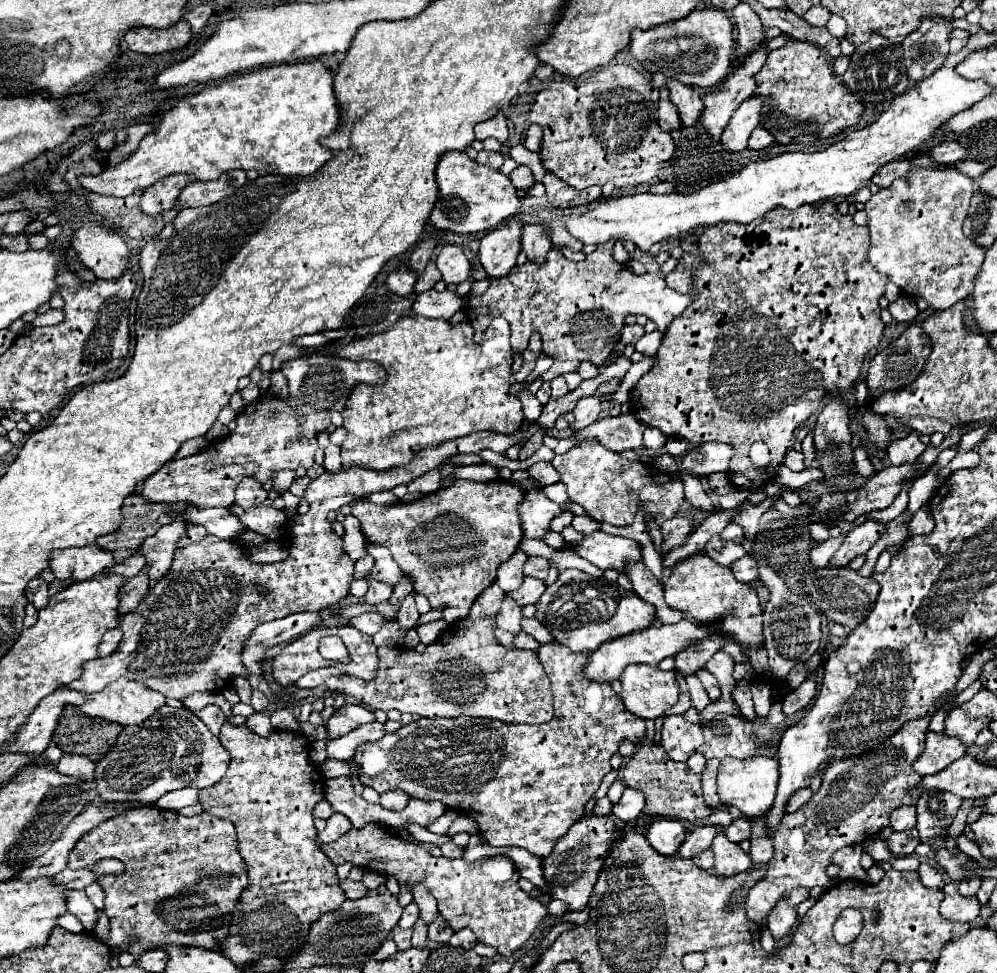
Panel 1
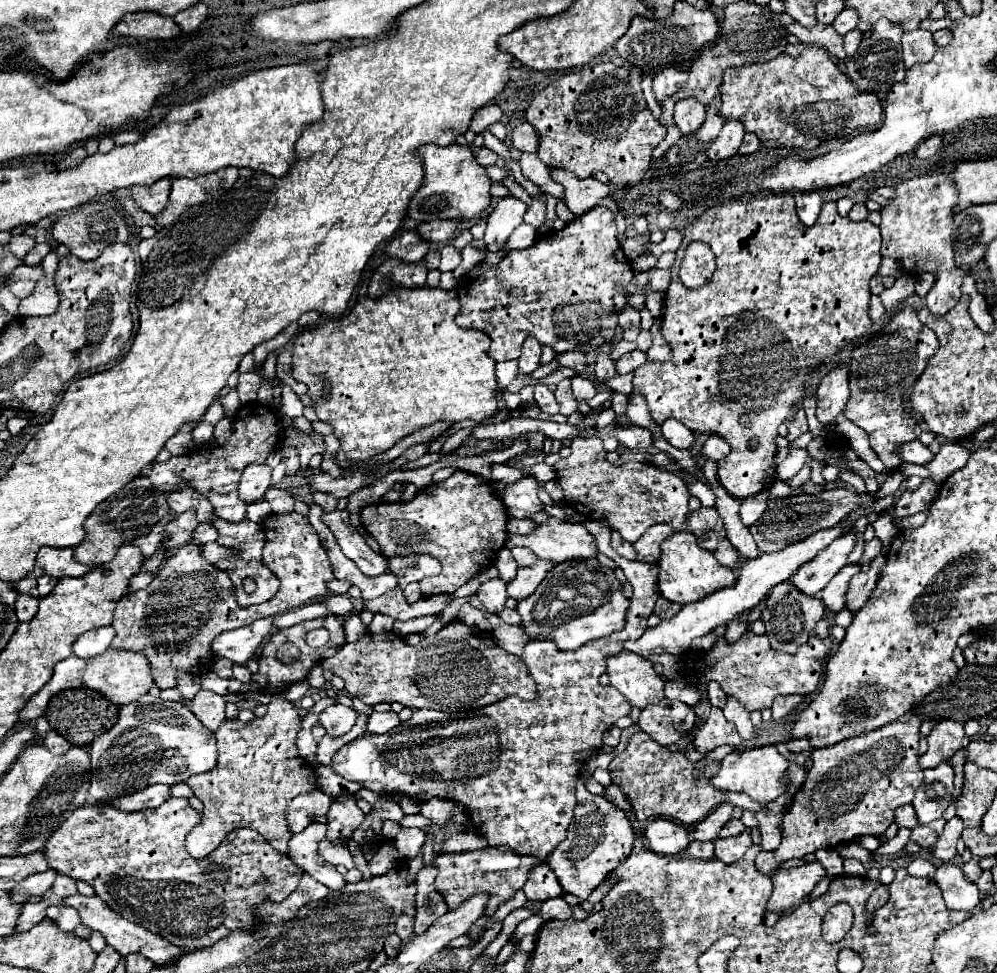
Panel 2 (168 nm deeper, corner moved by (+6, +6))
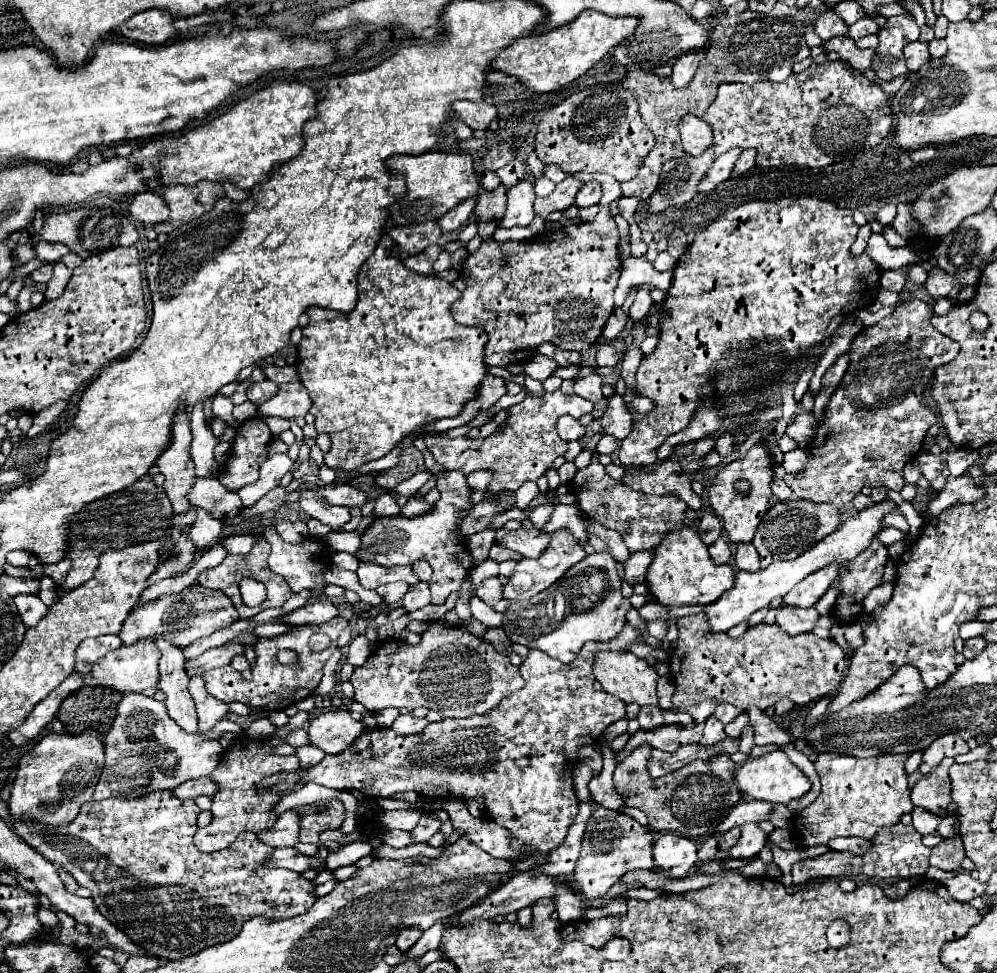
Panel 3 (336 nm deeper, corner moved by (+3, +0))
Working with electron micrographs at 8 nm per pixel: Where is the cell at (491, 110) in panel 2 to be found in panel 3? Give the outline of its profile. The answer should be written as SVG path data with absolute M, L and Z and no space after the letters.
M456 101L454 105L454 111L462 117L462 121L472 129L472 131L478 131L478 129L488 129L490 121L498 115L496 113L496 107L492 103L472 103L472 101Z

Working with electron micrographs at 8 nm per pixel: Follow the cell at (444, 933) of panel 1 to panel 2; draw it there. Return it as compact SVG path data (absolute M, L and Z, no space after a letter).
M427 865L417 875L417 917L415 917L415 935L421 935L437 921L441 915L447 913L447 903L443 897L433 889L435 881L435 867Z

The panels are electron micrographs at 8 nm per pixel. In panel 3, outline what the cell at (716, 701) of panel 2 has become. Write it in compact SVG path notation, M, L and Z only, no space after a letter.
M718 705L716 711L714 711L714 717L720 719L722 723L730 723L740 713L744 713L744 711L738 709L738 707L734 707L734 705Z

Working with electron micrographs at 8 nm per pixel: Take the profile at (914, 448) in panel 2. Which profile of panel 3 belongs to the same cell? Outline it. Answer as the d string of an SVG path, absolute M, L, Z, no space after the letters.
M922 451L922 453L918 453L916 455L916 463L920 465L920 471L922 471L922 475L932 483L938 475L940 475L940 471L942 471L942 457L940 455L932 455L932 453L928 453L928 451Z

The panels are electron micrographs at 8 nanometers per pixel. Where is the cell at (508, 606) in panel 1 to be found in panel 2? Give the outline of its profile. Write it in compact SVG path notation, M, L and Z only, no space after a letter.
M499 577L497 579L491 579L487 583L483 583L477 591L475 591L475 597L481 601L481 605L491 611L491 613L499 613L503 607L505 607L505 601L507 601L507 593L505 593L505 585Z

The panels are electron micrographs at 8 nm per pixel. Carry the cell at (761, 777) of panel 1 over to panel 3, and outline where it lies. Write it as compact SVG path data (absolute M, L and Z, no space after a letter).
M778 749L774 753L764 753L758 759L750 757L748 761L744 761L744 765L740 765L736 769L734 781L736 781L738 789L742 791L742 797L746 797L746 799L784 803L784 805L788 805L792 799L802 797L812 787L810 779L786 757L786 753L782 749Z

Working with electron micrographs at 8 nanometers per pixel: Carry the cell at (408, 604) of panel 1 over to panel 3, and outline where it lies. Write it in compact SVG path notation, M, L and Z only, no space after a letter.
M416 583L408 589L408 593L404 595L402 599L402 607L406 611L416 611L416 609L422 609L430 603L430 589L428 589L428 583Z

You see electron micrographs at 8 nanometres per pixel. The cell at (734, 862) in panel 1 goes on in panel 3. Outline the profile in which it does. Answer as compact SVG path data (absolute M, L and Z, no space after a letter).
M746 823L740 827L742 835L734 847L728 849L728 855L732 859L750 859L760 853L760 849L766 845L766 833L758 827L758 823Z

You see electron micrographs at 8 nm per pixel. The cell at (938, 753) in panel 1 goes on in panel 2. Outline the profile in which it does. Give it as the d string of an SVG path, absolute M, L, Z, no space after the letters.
M941 721L937 723L927 737L927 753L919 757L919 765L923 769L931 769L943 761L949 761L955 751L965 749L969 745L969 737L963 731L963 725L957 721Z

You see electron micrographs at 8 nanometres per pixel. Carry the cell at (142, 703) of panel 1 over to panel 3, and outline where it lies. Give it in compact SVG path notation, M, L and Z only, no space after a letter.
M142 641L142 643L134 643L130 647L122 645L120 649L116 651L110 651L108 655L104 655L102 659L98 659L90 671L90 679L96 683L96 685L102 685L102 687L110 687L110 689L116 689L118 693L122 695L128 695L128 693L142 693L144 689L150 689L150 687L156 687L158 685L158 679L160 679L160 673L158 673L158 647L152 643L152 641Z

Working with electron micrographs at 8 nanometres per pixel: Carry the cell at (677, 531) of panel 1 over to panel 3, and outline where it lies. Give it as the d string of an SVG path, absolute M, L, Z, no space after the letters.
M654 549L650 551L636 551L630 555L630 559L624 563L626 567L626 581L630 585L636 585L636 583L644 583L646 581L646 571L650 567L650 563L654 561Z

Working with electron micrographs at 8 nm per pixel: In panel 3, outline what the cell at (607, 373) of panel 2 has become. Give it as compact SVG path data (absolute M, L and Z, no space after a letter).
M602 345L596 353L596 361L598 361L600 367L614 367L620 361L620 353L612 345Z

